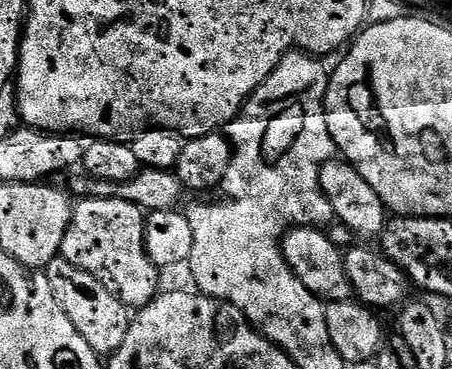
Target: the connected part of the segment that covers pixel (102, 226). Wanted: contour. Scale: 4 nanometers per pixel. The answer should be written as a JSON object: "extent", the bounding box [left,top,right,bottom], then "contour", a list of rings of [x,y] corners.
{"extent":[61,198,159,310],"contour":[[[90,198],[73,209],[70,225],[64,234],[61,259],[92,274],[131,310],[141,310],[159,295],[159,269],[146,254],[146,222],[143,209],[123,200]]]}

